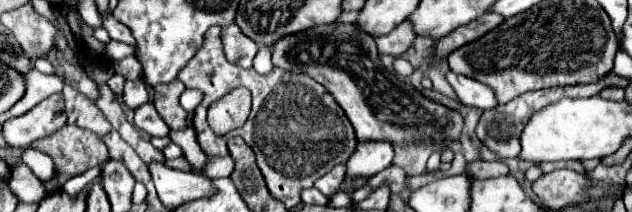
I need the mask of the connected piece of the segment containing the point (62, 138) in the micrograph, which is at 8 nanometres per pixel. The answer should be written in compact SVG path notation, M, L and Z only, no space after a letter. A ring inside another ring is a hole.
M65 126L55 136L45 138L45 140L37 140L33 144L33 148L39 150L39 152L45 152L47 156L51 156L51 160L55 164L55 176L51 180L43 182L47 196L51 196L53 192L59 192L61 184L65 184L71 177L85 172L87 168L91 168L95 164L103 164L109 158L107 156L107 146L101 142L101 138L97 138L97 134L93 134L93 132L77 128L77 126ZM87 138L91 138L91 140L87 140Z

